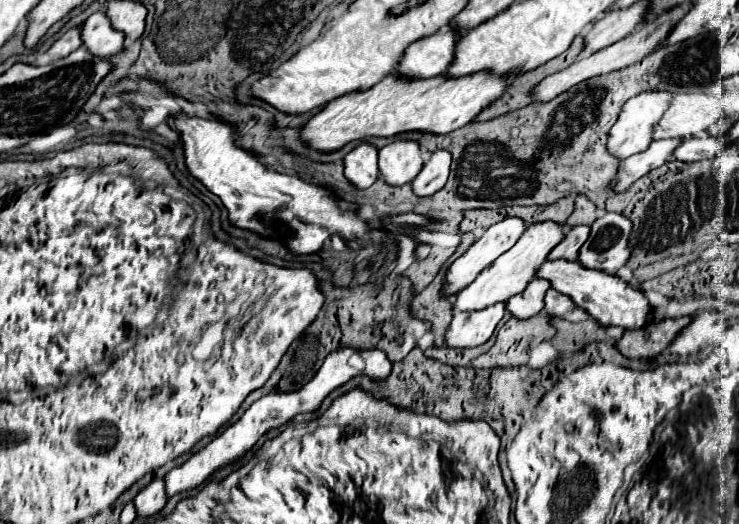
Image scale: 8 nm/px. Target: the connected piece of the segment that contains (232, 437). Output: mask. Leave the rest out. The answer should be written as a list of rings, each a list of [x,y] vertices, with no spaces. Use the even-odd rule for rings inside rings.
[[[343,348],[343,350],[335,350],[335,354],[329,354],[321,366],[321,370],[315,374],[315,378],[305,384],[301,390],[295,392],[275,392],[275,394],[267,394],[263,398],[259,398],[257,402],[253,402],[247,412],[235,422],[231,424],[223,434],[215,436],[203,450],[199,450],[197,454],[193,454],[183,466],[173,468],[167,474],[167,496],[175,496],[179,492],[185,490],[193,490],[197,486],[201,486],[207,478],[211,478],[215,472],[223,470],[225,466],[237,462],[239,458],[243,458],[255,444],[257,440],[273,430],[283,426],[285,422],[289,422],[293,416],[297,414],[307,414],[307,412],[315,412],[319,410],[321,402],[325,400],[325,396],[329,392],[333,392],[335,388],[343,386],[345,382],[349,382],[351,378],[365,374],[375,382],[385,380],[391,374],[391,362],[387,360],[387,356],[381,350],[351,350],[351,348]]]

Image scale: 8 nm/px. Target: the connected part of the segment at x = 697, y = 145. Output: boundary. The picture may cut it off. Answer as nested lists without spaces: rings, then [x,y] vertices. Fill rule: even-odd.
[[[705,136],[705,138],[689,138],[683,140],[675,152],[673,158],[679,162],[697,162],[697,160],[711,160],[721,150],[721,142],[717,138]]]

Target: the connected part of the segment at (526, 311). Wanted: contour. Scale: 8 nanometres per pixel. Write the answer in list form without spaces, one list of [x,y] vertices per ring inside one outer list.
[[[535,278],[533,282],[527,284],[527,288],[517,294],[515,298],[509,298],[505,302],[507,312],[511,312],[517,320],[527,320],[535,314],[539,314],[543,310],[543,294],[549,290],[549,282],[547,280],[539,280]]]

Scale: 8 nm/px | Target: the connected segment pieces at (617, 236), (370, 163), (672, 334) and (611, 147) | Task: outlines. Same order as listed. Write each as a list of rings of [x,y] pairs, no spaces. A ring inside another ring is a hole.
[[[603,214],[591,224],[587,242],[579,250],[579,262],[585,268],[601,270],[605,274],[615,274],[629,258],[627,238],[631,232],[631,222],[621,214]]]
[[[359,144],[355,150],[351,150],[345,160],[345,178],[359,190],[369,188],[379,178],[377,168],[377,148],[371,144]]]
[[[685,316],[675,320],[665,318],[661,322],[655,322],[655,326],[647,326],[647,330],[627,330],[617,342],[617,348],[625,358],[655,358],[689,324],[691,318]]]
[[[643,92],[625,102],[615,126],[609,130],[607,150],[611,156],[623,160],[647,150],[651,144],[651,130],[667,110],[673,94]]]

